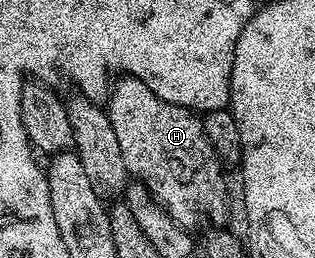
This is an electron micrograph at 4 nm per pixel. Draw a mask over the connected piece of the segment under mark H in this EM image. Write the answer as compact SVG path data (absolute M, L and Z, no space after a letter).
M120 76L115 79L106 99L106 113L114 133L118 138L118 145L122 150L129 175L152 193L156 203L183 230L197 232L220 228L224 217L228 214L228 190L224 187L224 174L220 158L214 152L210 140L204 131L203 121L193 111L184 106L175 106L162 100L141 78Z

